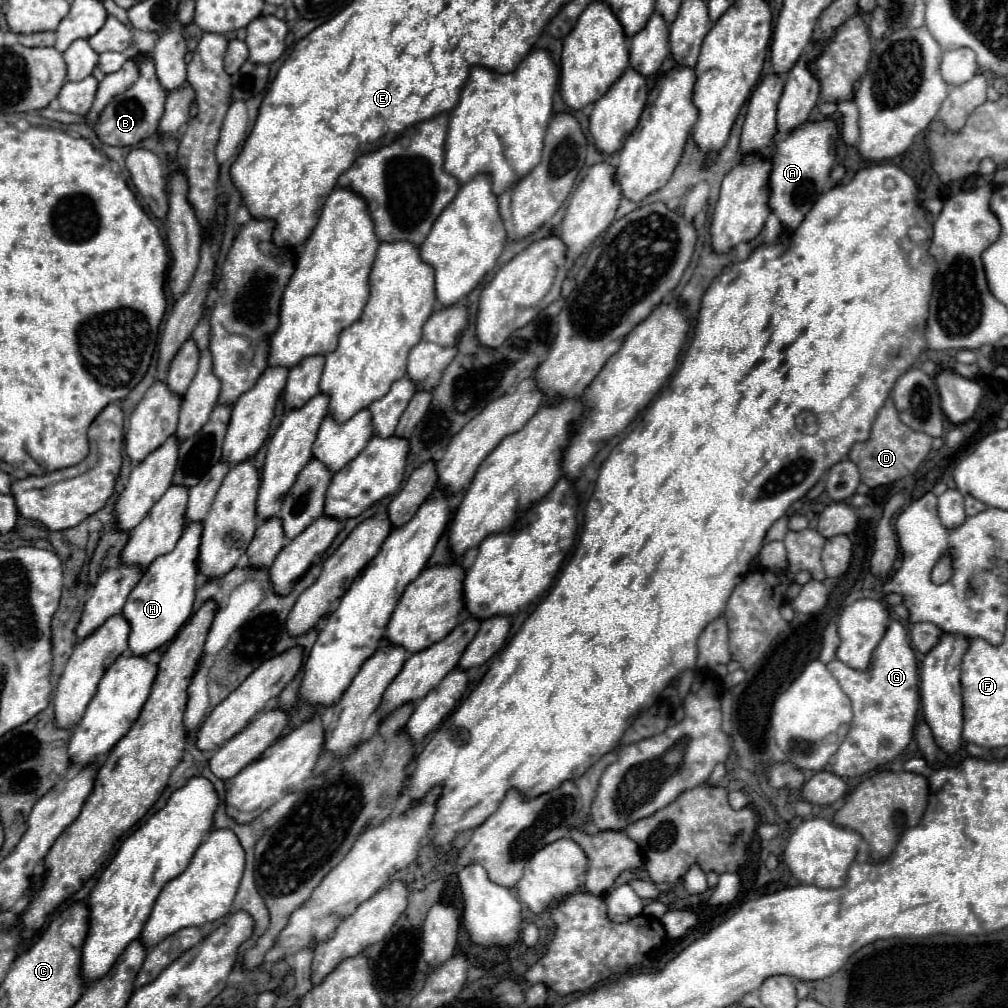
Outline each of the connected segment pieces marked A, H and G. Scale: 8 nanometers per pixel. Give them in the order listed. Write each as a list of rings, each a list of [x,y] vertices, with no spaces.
[[[833,120],[823,122],[805,122],[781,142],[777,142],[775,154],[771,158],[769,174],[769,208],[781,220],[787,234],[801,224],[801,218],[811,210],[815,200],[831,188],[829,172],[835,162],[835,140],[837,128]]]
[[[185,526],[181,540],[175,550],[159,556],[141,576],[137,586],[127,598],[123,608],[123,618],[129,622],[129,652],[133,656],[145,656],[153,650],[163,648],[175,638],[179,628],[189,620],[195,600],[195,580],[197,580],[197,554],[201,544],[201,526]]]
[[[893,620],[879,646],[873,650],[871,664],[865,672],[851,670],[837,658],[827,666],[853,702],[851,730],[833,756],[833,772],[843,778],[863,776],[899,756],[913,738],[913,726],[919,708],[919,676],[907,630],[901,622]]]

